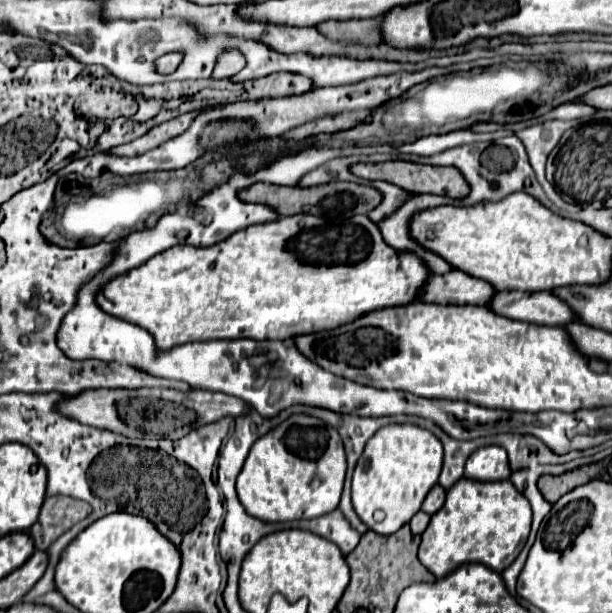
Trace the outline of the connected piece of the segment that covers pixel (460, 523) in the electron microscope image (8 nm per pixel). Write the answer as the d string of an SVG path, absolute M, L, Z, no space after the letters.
M464 477L458 485L448 489L444 507L432 515L428 529L422 533L418 559L436 579L450 575L464 563L480 563L502 573L526 545L530 523L530 503L510 481L480 483Z

